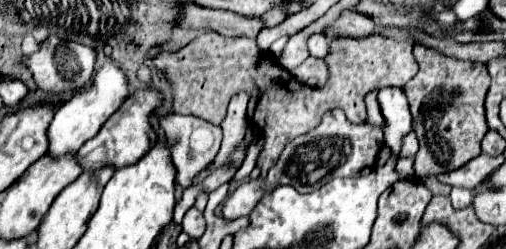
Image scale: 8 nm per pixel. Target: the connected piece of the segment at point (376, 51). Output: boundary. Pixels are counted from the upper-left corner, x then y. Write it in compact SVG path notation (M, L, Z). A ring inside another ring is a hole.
M205 30L205 34L199 34L193 42L177 52L161 50L153 58L153 64L165 74L173 90L173 110L195 110L195 114L205 120L221 122L227 114L227 104L235 94L247 92L251 96L247 118L253 118L255 128L263 128L265 144L259 152L257 168L261 170L259 178L265 178L271 166L275 166L279 160L283 148L297 136L317 128L327 110L341 108L349 122L365 122L367 114L363 98L369 90L401 86L415 76L417 62L411 48L413 42L385 38L381 34L335 42L329 54L331 80L321 90L299 84L291 72L281 68L279 62L269 56L269 52L259 50L255 38L229 38L215 30Z

